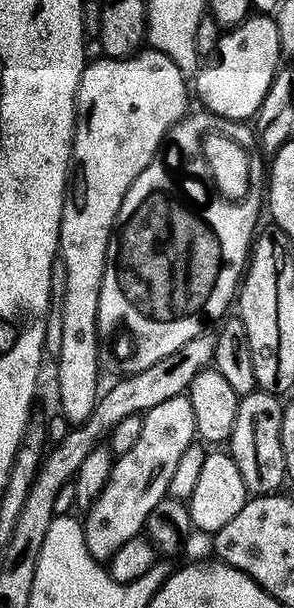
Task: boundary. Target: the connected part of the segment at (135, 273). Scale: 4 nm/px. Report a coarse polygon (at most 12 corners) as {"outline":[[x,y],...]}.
{"outline":[[204,108],[116,217],[96,329],[131,369],[233,305],[262,198],[215,196]]}

